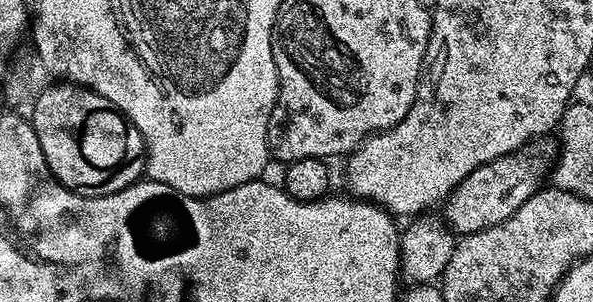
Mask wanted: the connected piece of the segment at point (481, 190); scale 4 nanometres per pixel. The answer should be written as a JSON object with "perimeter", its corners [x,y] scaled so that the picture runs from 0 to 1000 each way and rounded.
{"perimeter":[[[902,454],[887,483],[796,560],[796,573],[774,599],[749,662],[752,748],[767,781],[777,785],[843,745],[843,732],[863,719],[863,705],[870,705],[870,692],[916,616],[914,589],[929,576],[941,493],[943,477],[936,464],[933,474],[927,454]]]}

